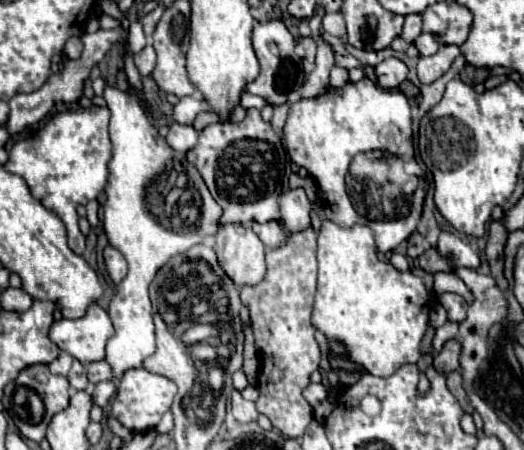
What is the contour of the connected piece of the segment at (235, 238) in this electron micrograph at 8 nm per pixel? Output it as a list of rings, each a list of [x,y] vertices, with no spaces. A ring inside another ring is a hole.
[[[222,226],[216,234],[214,252],[222,270],[236,286],[254,286],[266,274],[264,244],[248,226]]]

